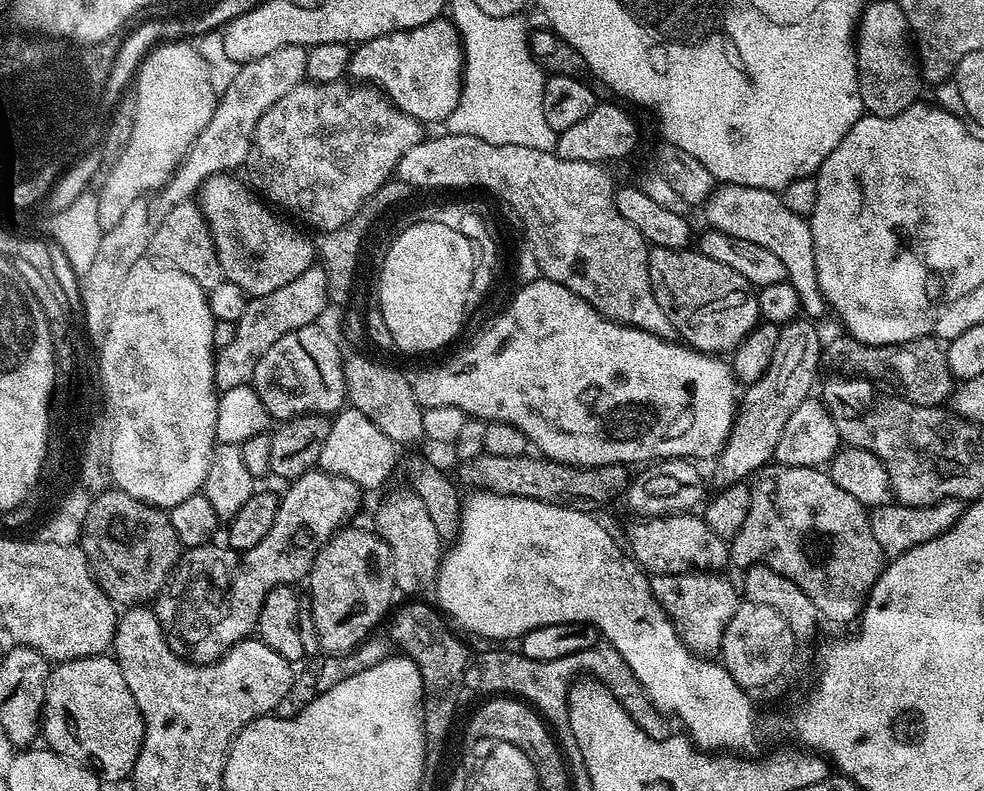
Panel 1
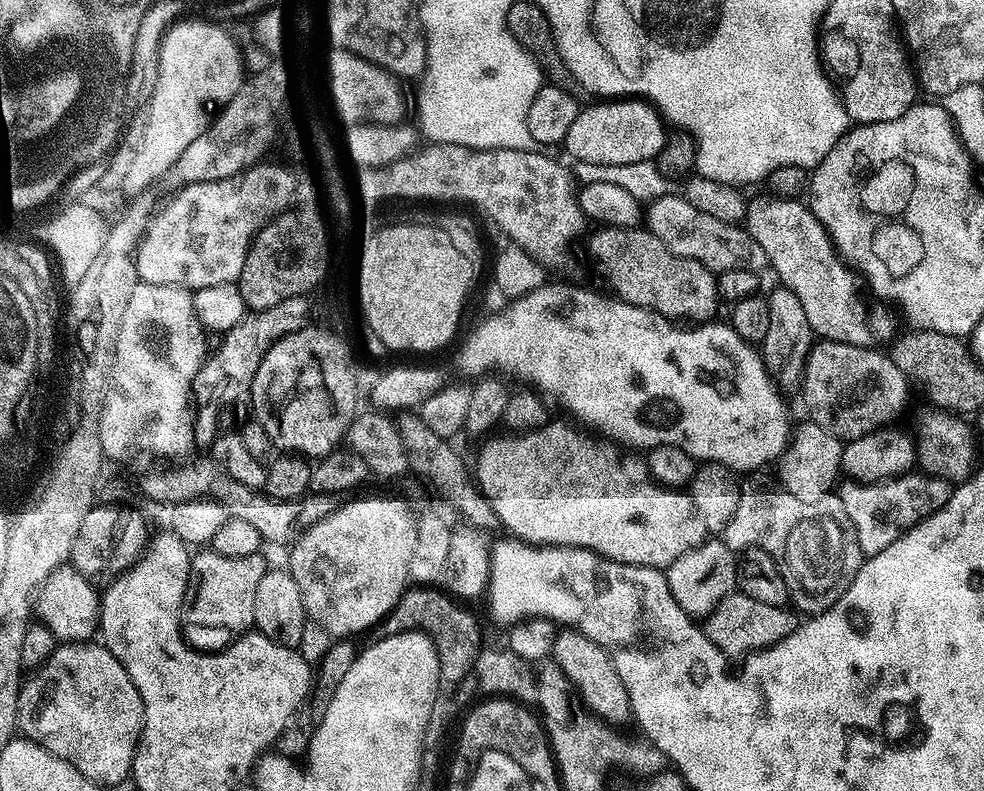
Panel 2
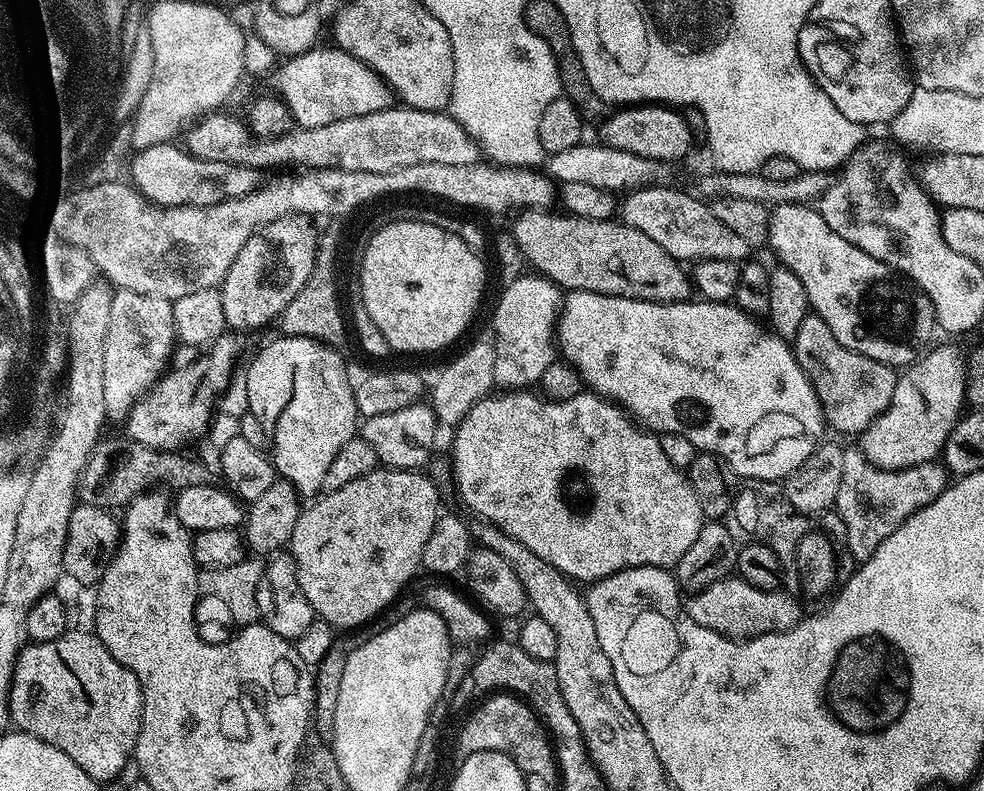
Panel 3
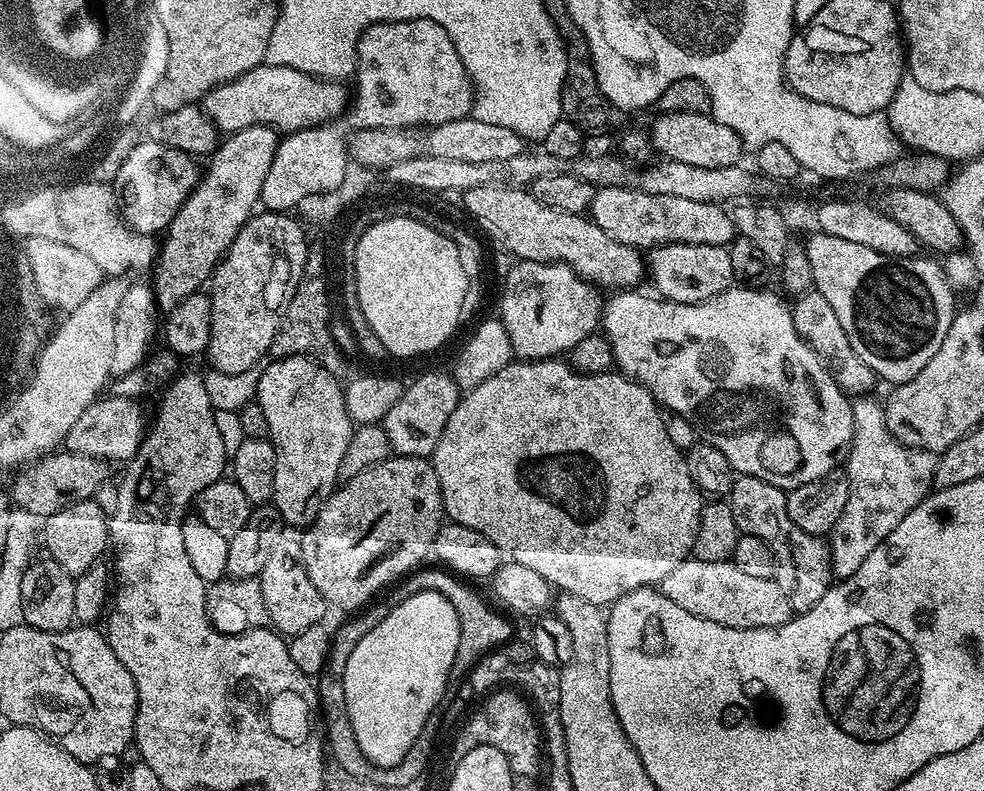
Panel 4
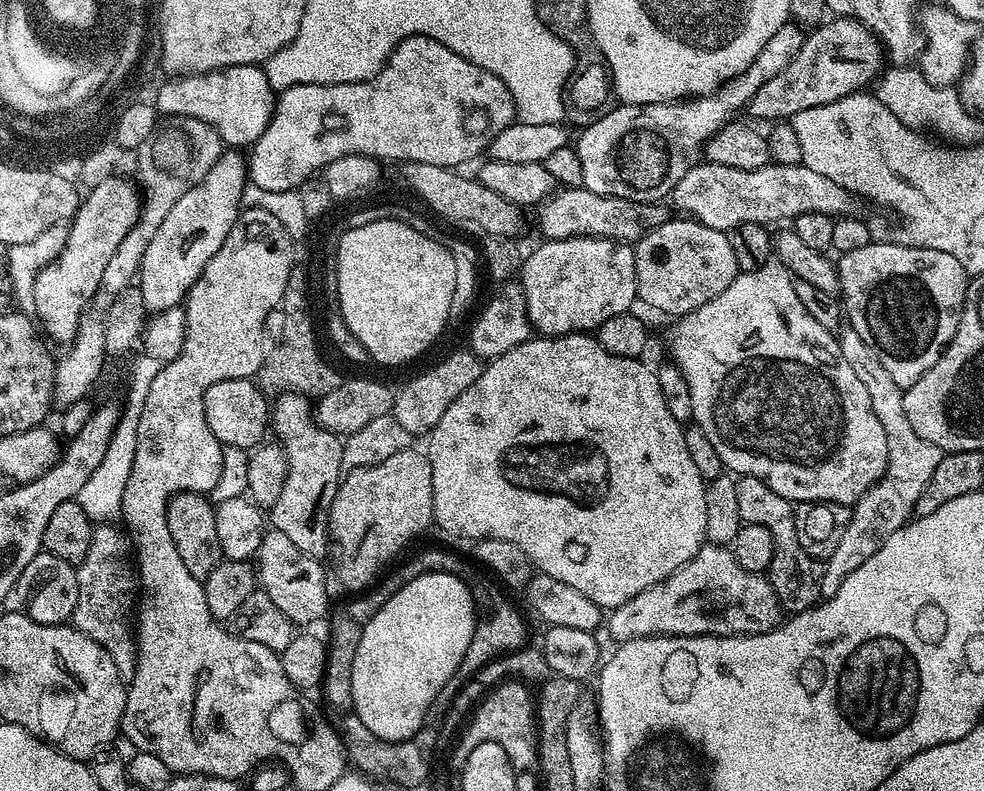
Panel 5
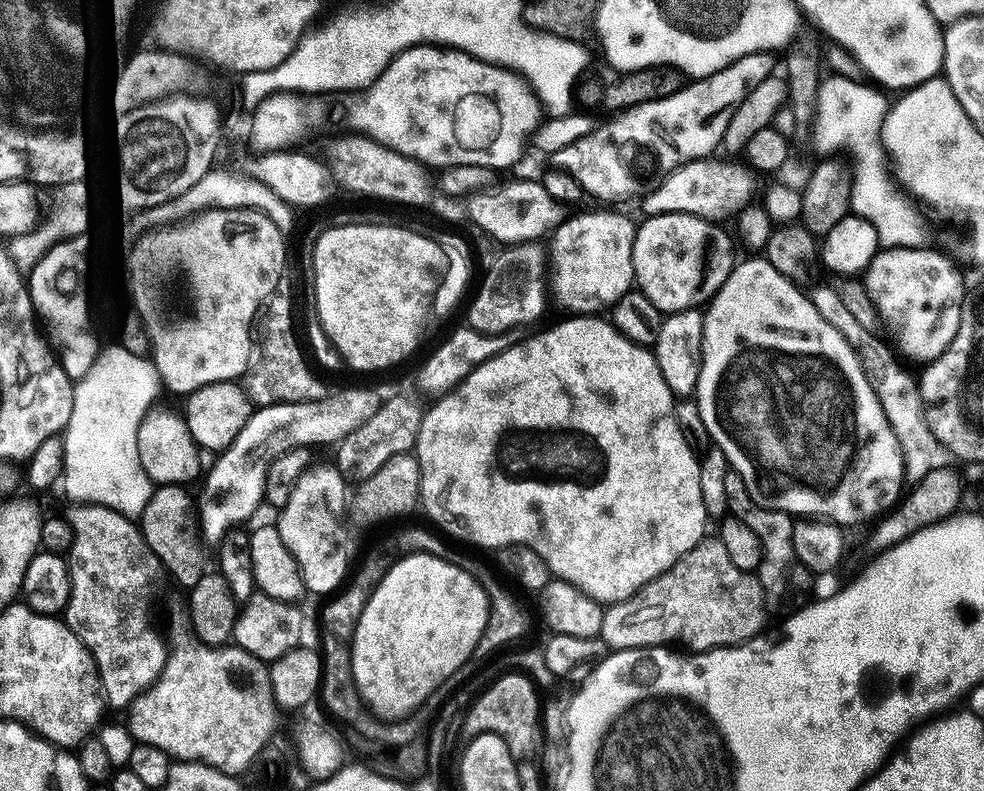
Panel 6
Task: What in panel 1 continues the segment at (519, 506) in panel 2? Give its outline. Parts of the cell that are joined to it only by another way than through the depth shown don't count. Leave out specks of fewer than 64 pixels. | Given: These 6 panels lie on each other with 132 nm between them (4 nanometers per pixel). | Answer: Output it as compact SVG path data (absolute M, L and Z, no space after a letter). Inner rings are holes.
M673 512L671 516L654 516L633 519L628 528L627 551L633 560L649 574L678 574L679 572L720 572L730 564L729 541L718 538L710 526L706 526L703 515L692 512Z

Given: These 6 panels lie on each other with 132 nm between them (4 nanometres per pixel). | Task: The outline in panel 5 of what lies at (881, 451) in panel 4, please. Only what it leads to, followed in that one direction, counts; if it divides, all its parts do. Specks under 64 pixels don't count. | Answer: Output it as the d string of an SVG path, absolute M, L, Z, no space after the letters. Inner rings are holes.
M847 326L841 327L838 332L842 358L846 358L850 370L866 386L866 394L870 394L870 406L874 406L874 414L878 414L878 422L882 424L882 430L886 432L886 450L888 461L882 478L875 480L851 505L852 517L842 530L842 538L838 538L838 546L834 546L834 554L830 554L828 560L823 561L823 572L820 580L820 595L825 600L834 598L838 594L838 586L867 562L878 554L882 542L890 538L890 534L897 532L904 524L913 519L918 498L922 498L922 490L926 490L926 482L930 482L930 474L942 462L943 450L934 446L934 442L926 442L926 438L918 438L914 434L914 426L910 426L910 418L906 418L906 406L904 405L904 389L890 378L890 370L882 366L878 354L862 342L858 330Z

